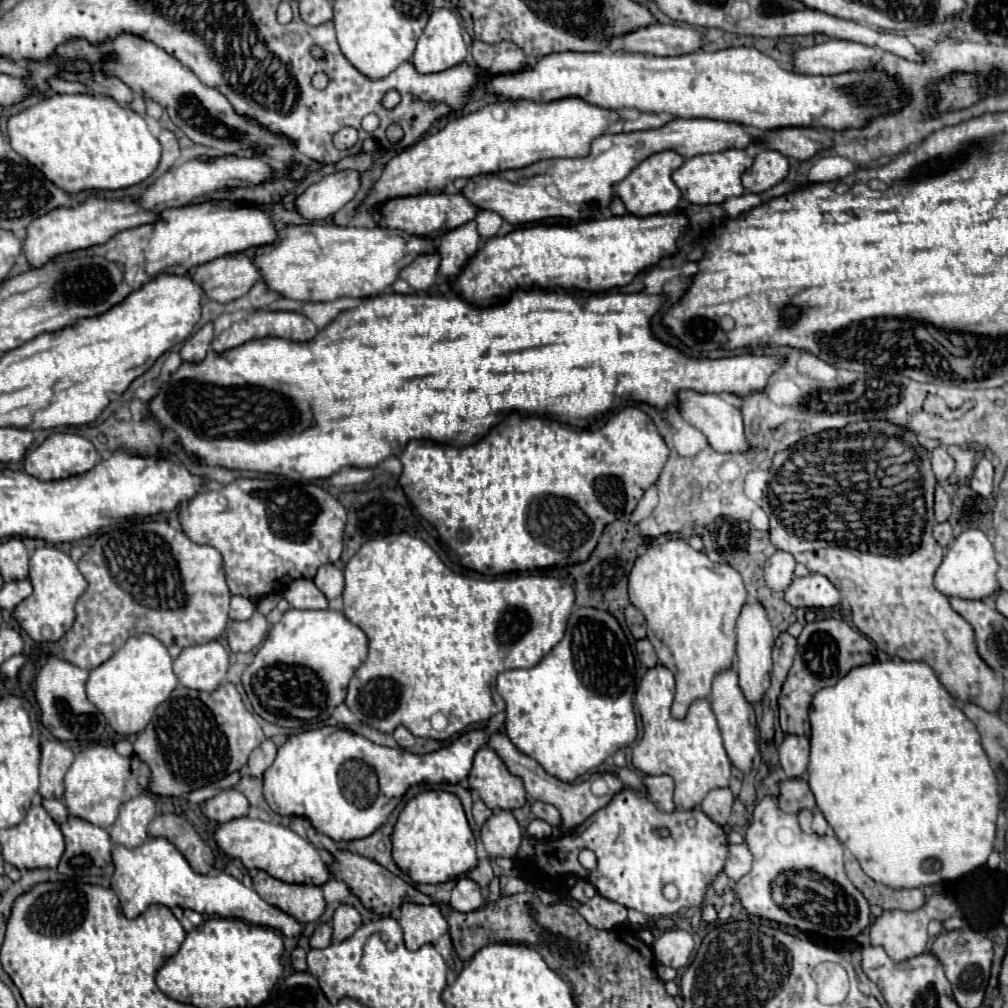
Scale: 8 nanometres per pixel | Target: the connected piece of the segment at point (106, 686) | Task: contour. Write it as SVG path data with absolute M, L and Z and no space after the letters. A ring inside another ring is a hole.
M152 635L130 637L124 647L106 663L90 671L86 693L92 705L102 709L108 725L124 737L138 735L150 723L156 707L170 697L178 679L172 671L172 657L166 647Z

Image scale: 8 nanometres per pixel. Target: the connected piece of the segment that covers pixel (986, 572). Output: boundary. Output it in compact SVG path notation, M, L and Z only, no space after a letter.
M966 529L962 531L952 547L948 549L942 565L936 571L934 585L948 597L962 597L962 599L986 599L998 591L996 581L998 561L994 557L994 547L984 531L980 529Z

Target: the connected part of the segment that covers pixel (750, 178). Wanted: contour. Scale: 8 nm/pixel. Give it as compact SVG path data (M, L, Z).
M760 149L754 165L742 175L742 185L752 193L766 193L788 177L788 159L772 149Z

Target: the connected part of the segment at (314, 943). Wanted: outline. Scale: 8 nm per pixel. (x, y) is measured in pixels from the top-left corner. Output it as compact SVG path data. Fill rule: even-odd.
M320 923L320 925L314 929L312 937L310 937L310 947L314 947L314 949L326 947L326 945L330 945L330 941L332 941L330 937L332 937L332 927L330 927L328 923Z

